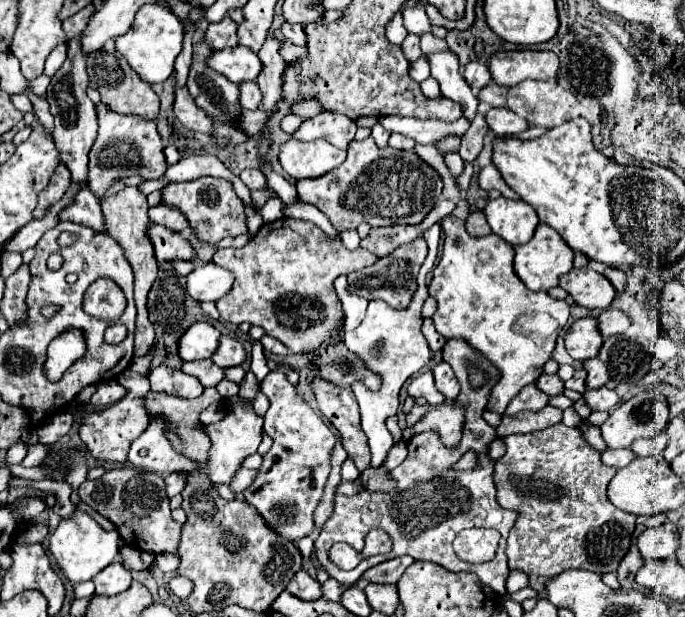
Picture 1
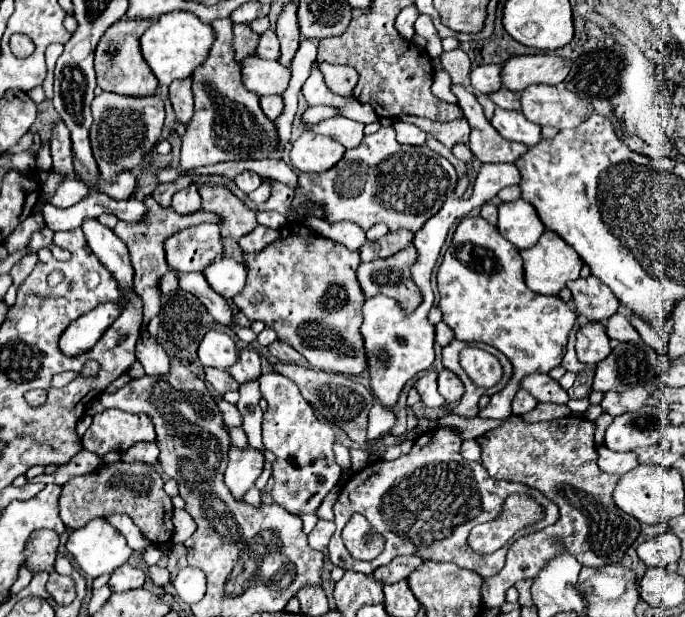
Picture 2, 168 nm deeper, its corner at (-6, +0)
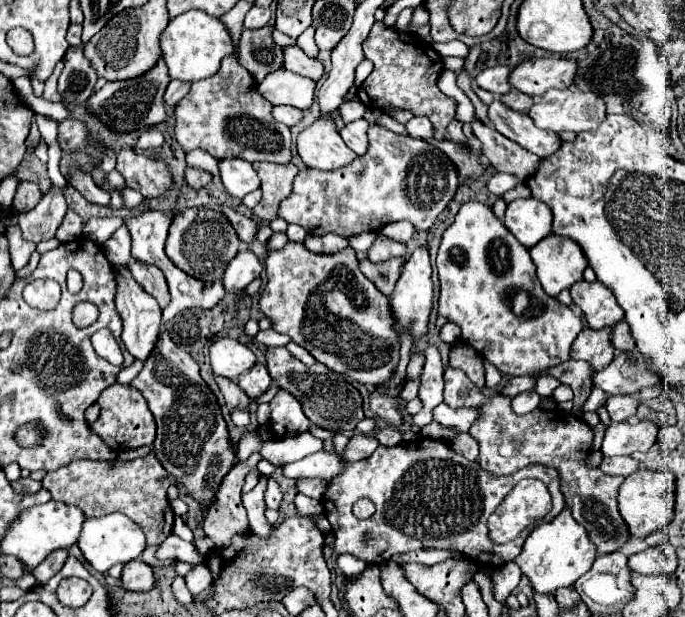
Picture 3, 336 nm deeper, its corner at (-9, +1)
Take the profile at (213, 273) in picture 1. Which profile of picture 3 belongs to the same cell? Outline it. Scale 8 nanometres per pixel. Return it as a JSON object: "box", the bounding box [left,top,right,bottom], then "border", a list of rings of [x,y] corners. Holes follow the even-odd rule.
{"box":[223,249,261,293],"border":[[[241,249],[237,253],[237,257],[227,265],[227,271],[223,275],[223,285],[227,293],[239,293],[243,291],[253,279],[257,279],[261,275],[261,261],[259,257],[249,251],[249,249]]]}

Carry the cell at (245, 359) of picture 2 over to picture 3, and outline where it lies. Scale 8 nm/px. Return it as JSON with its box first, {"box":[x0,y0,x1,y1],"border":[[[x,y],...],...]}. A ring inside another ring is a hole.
{"box":[237,363,271,399],"border":[[[257,363],[257,365],[251,369],[251,373],[245,373],[243,377],[239,377],[237,385],[239,385],[251,399],[261,397],[261,395],[269,389],[269,385],[271,385],[271,377],[269,377],[269,373],[267,373],[267,367],[265,367],[263,363]]]}

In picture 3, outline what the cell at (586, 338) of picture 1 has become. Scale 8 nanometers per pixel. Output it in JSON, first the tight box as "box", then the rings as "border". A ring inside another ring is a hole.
{"box":[571,329,615,371],"border":[[[583,329],[575,343],[571,345],[571,359],[583,359],[591,365],[593,371],[603,369],[613,361],[615,349],[611,349],[611,329]]]}

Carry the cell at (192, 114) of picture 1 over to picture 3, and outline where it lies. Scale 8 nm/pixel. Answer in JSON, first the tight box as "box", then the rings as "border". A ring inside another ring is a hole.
{"box":[165,79,191,107],"border":[[[173,79],[173,81],[169,83],[167,91],[165,91],[165,103],[171,105],[171,107],[175,107],[175,105],[177,105],[177,103],[179,103],[187,93],[189,93],[189,87],[191,87],[191,83]]]}

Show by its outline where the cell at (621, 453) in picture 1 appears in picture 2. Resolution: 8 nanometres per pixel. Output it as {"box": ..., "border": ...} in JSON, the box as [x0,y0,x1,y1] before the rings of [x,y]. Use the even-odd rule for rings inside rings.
{"box":[598,446,638,476],"border":[[[598,446],[598,454],[598,466],[610,474],[622,476],[638,464],[638,456],[634,452],[612,452],[606,446]]]}

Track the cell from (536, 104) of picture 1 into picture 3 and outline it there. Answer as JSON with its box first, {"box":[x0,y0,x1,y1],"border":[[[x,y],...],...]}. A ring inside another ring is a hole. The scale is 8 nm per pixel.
{"box":[529,87,607,133],"border":[[[577,87],[549,89],[541,99],[535,101],[535,105],[529,111],[529,117],[535,121],[537,127],[549,129],[555,133],[561,133],[561,131],[575,131],[575,133],[593,131],[603,123],[605,115],[607,115],[605,101],[593,93],[581,93]]]}

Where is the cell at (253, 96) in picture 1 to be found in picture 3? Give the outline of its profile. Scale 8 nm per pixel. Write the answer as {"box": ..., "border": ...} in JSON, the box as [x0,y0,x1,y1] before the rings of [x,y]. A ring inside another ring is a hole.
{"box":[273,105,303,127],"border":[[[279,105],[279,107],[273,107],[273,117],[275,117],[279,123],[285,123],[287,127],[293,127],[293,125],[297,125],[297,123],[303,119],[303,111],[299,111],[299,109],[295,109],[295,107]]]}

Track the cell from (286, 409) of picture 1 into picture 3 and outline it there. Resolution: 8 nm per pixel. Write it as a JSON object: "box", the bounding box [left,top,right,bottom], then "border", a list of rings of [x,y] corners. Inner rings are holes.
{"box":[269,389,311,437],"border":[[[281,389],[277,397],[271,401],[269,427],[275,433],[275,437],[293,437],[293,435],[305,433],[309,425],[311,421],[307,421],[299,401],[291,393]]]}

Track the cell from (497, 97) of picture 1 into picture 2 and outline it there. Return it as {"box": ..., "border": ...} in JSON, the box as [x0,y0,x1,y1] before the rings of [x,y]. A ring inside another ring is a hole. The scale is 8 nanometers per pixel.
{"box":[490,88,520,110],"border":[[[500,88],[498,92],[490,94],[490,100],[494,104],[498,104],[500,108],[504,108],[504,110],[520,110],[520,94],[518,92]]]}

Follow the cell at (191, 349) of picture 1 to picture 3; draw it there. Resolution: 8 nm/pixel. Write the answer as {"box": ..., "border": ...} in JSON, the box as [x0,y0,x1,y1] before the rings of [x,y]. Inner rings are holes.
{"box":[211,339,255,381],"border":[[[219,339],[211,345],[211,367],[215,375],[237,381],[239,375],[247,373],[255,363],[253,351],[235,339]]]}

